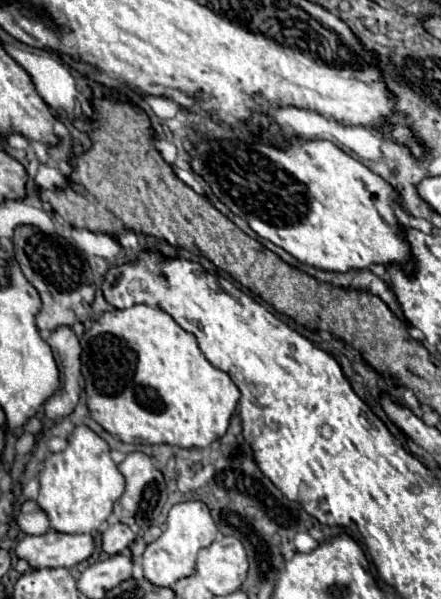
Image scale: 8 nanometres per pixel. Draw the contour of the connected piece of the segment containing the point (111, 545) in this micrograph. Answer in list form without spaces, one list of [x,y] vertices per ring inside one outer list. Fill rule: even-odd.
[[[117,523],[103,533],[103,551],[109,555],[117,555],[123,549],[127,549],[135,541],[135,537],[137,535],[127,525]]]

